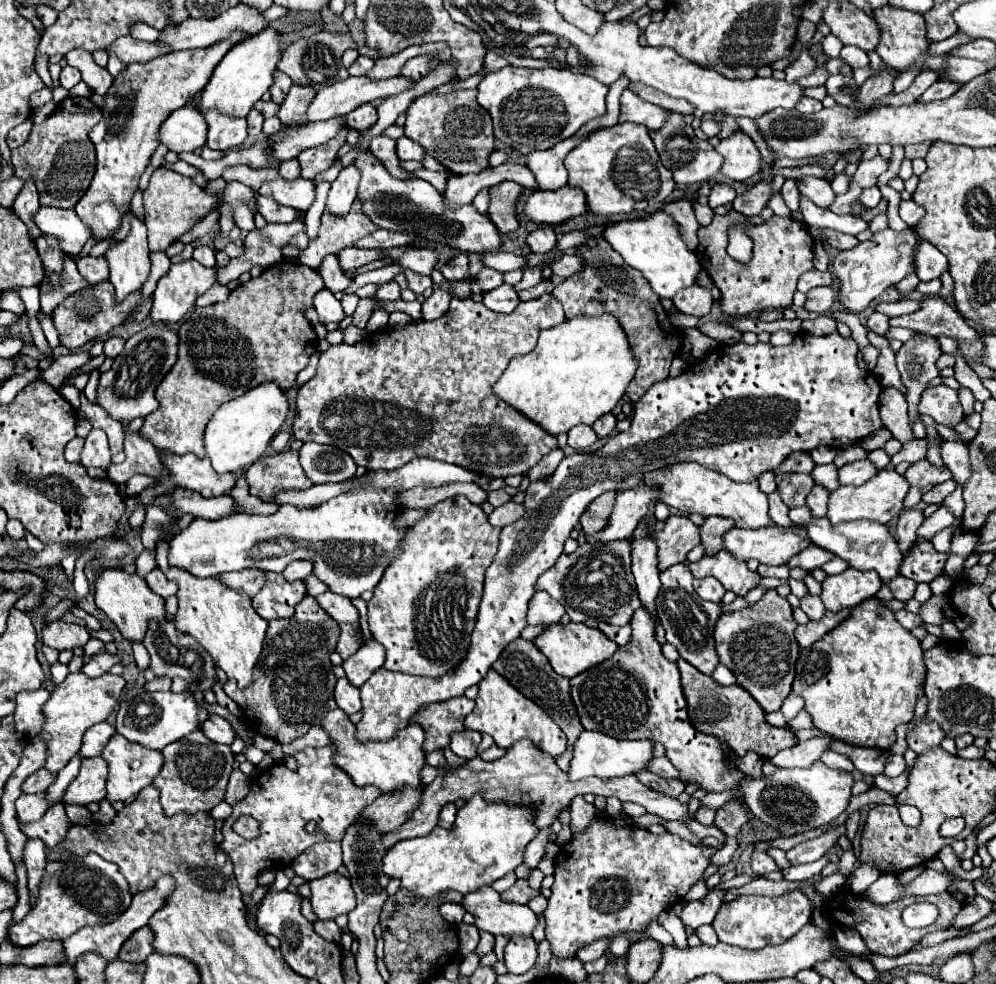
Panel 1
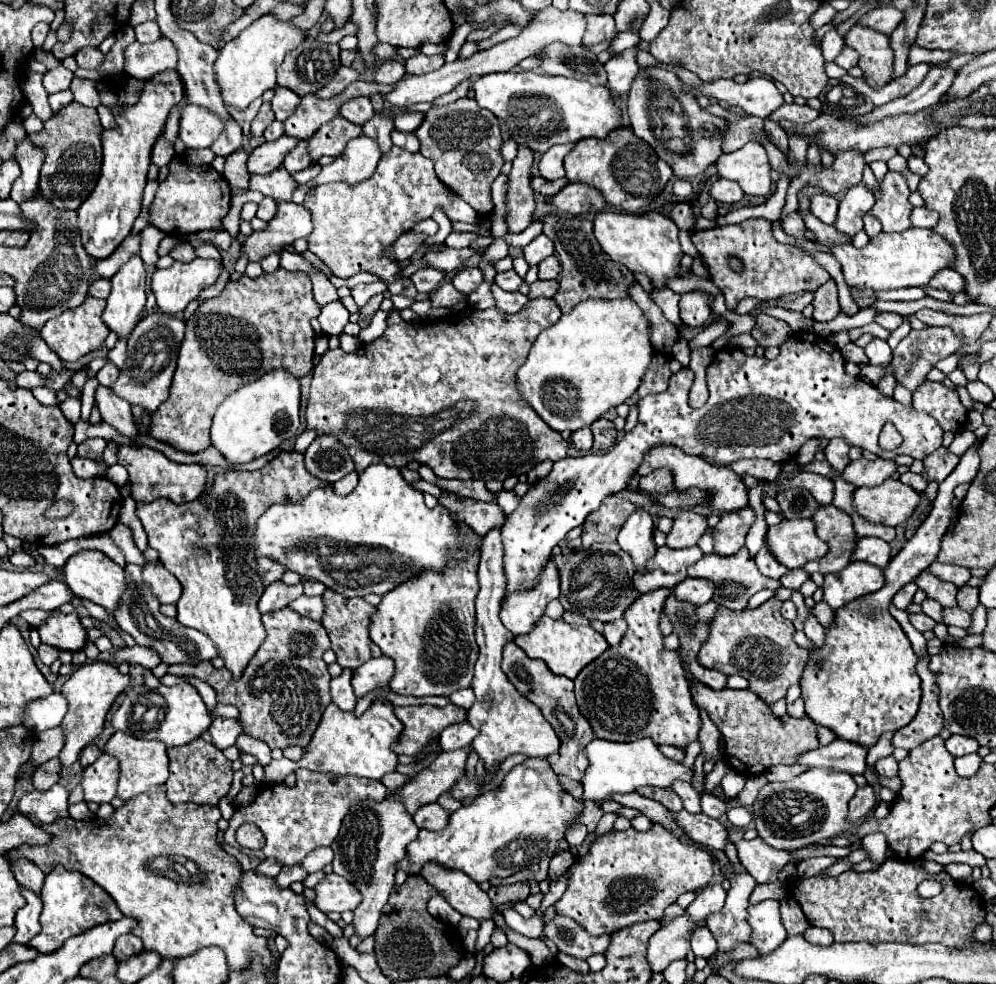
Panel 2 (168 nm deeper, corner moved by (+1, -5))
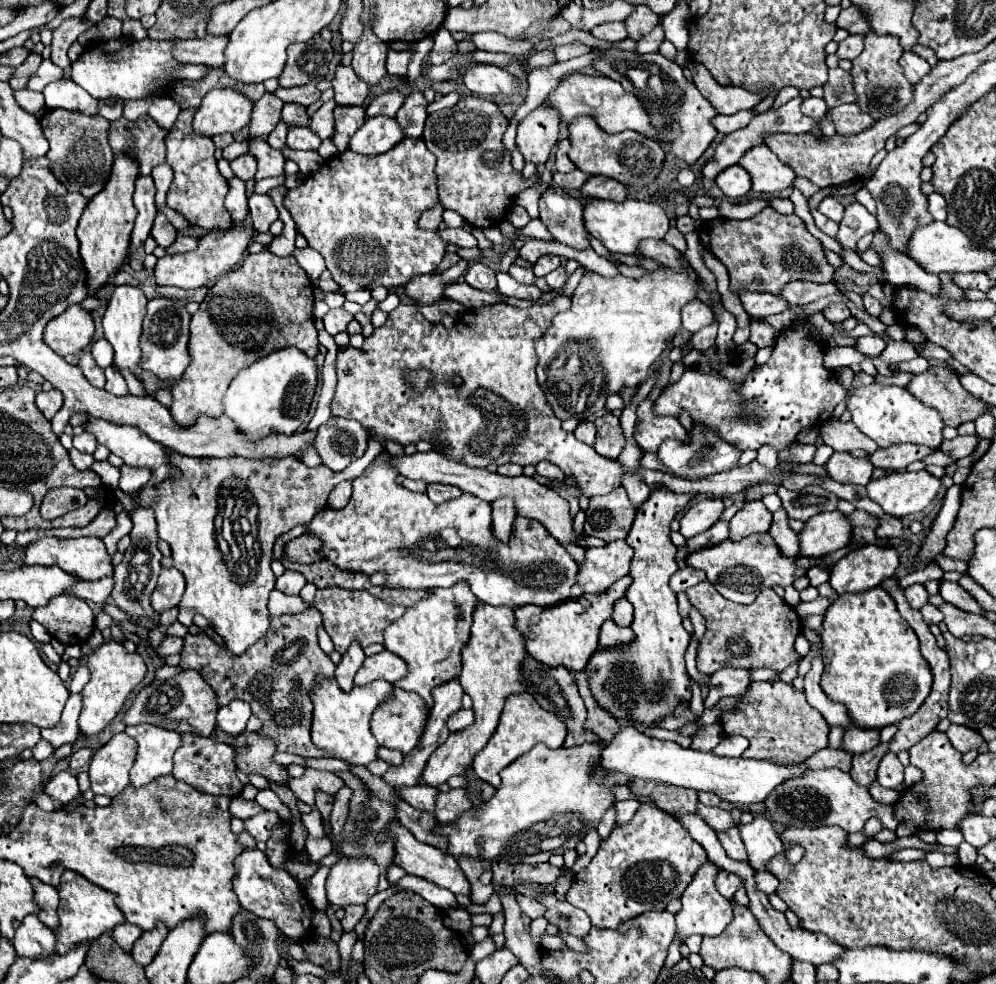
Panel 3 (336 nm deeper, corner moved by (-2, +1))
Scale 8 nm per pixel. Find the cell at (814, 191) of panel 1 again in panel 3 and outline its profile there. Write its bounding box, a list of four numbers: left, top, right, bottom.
[817,197,845,221]

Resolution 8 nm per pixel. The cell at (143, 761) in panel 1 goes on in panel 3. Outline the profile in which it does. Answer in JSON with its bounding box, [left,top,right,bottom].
[125,723,181,787]

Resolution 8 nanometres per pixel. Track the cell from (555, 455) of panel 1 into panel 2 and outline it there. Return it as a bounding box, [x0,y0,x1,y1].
[528,461,552,483]

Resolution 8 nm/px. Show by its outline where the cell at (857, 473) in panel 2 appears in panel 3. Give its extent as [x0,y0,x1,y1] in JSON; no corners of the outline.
[869,443,935,469]

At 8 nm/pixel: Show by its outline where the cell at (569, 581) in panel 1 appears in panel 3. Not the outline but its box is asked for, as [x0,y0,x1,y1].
[577,541,633,593]

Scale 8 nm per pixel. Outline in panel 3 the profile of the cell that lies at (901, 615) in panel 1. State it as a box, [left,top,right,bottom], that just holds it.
[921,603,943,625]

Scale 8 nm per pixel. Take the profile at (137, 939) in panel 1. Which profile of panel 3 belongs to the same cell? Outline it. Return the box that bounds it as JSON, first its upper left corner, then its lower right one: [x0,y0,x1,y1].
[111,923,141,951]

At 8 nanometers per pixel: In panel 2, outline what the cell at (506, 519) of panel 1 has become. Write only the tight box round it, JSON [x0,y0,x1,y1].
[440,493,506,535]

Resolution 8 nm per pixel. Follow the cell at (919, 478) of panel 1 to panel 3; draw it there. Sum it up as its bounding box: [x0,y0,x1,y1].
[941,435,979,459]

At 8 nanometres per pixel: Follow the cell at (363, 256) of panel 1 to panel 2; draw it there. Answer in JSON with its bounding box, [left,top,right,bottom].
[388,233,426,263]

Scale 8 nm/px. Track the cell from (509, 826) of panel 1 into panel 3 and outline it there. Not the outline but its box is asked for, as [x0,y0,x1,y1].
[437,743,633,863]

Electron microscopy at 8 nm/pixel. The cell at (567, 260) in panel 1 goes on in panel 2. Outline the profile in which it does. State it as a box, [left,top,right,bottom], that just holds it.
[538,255,560,279]

